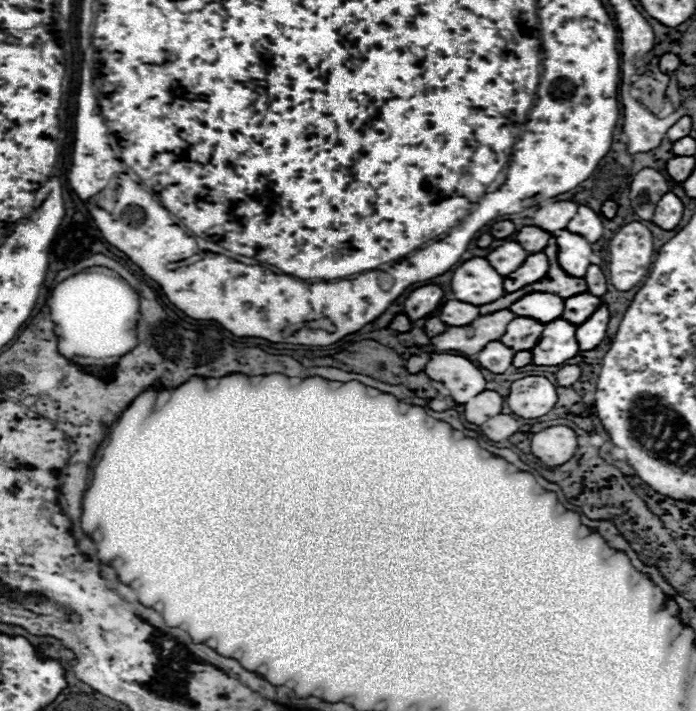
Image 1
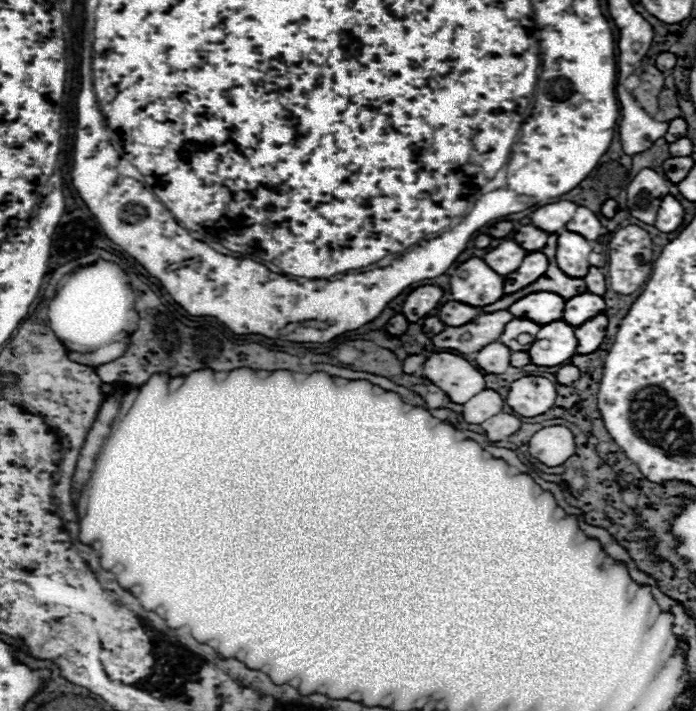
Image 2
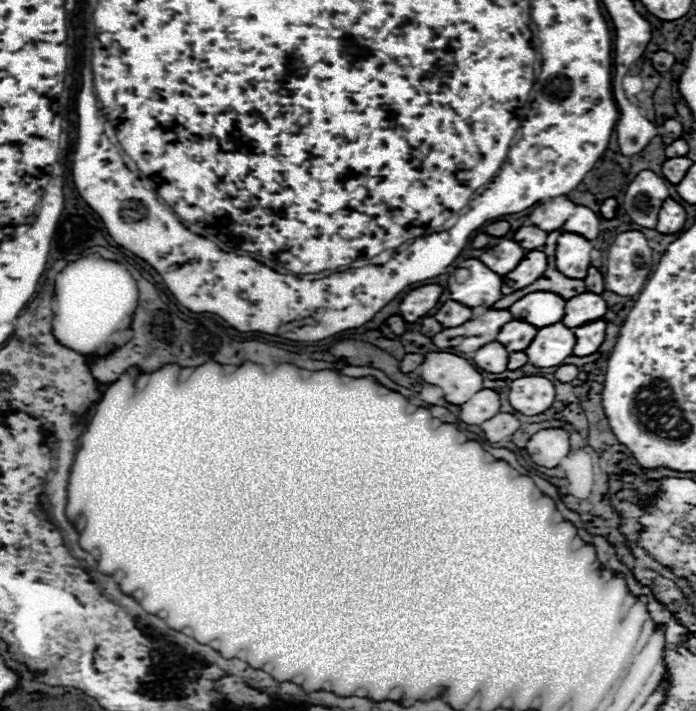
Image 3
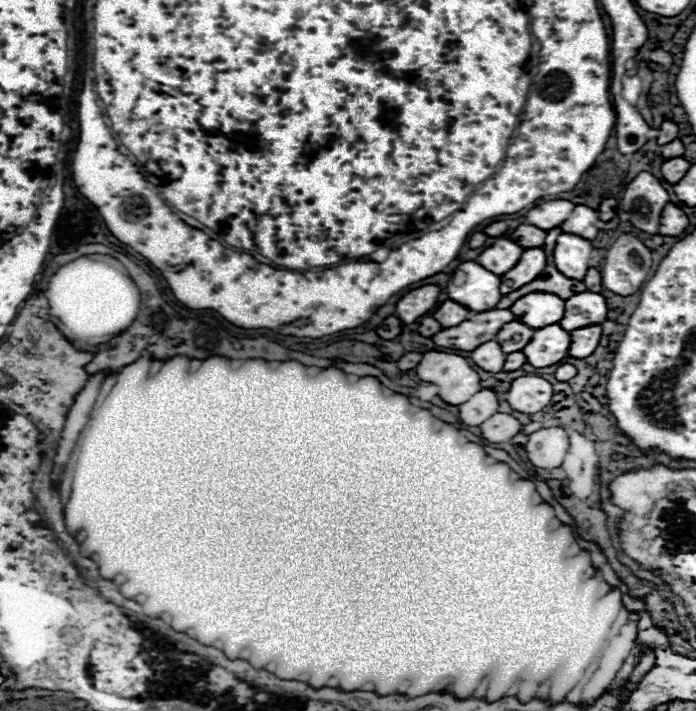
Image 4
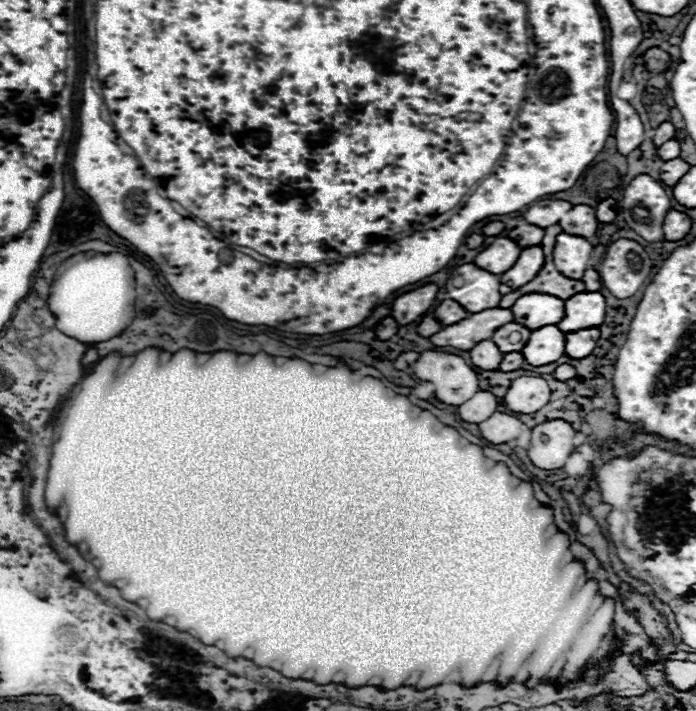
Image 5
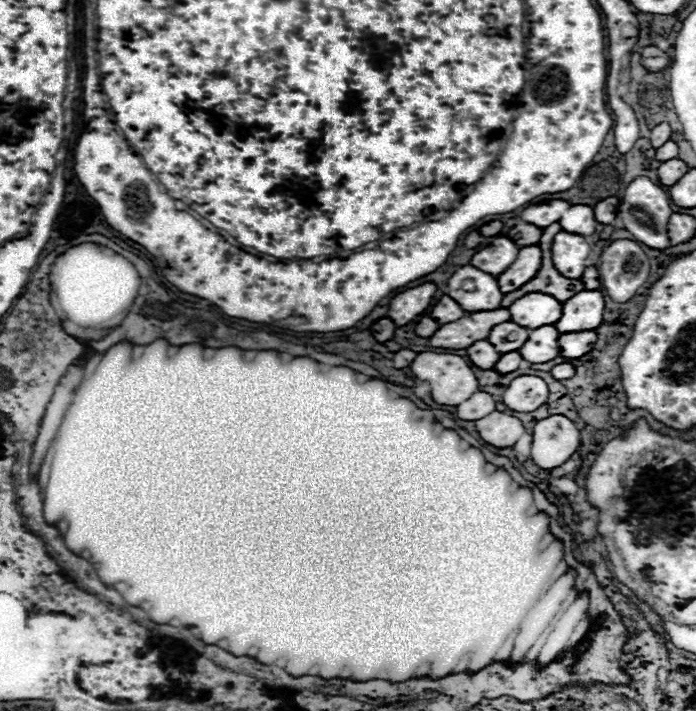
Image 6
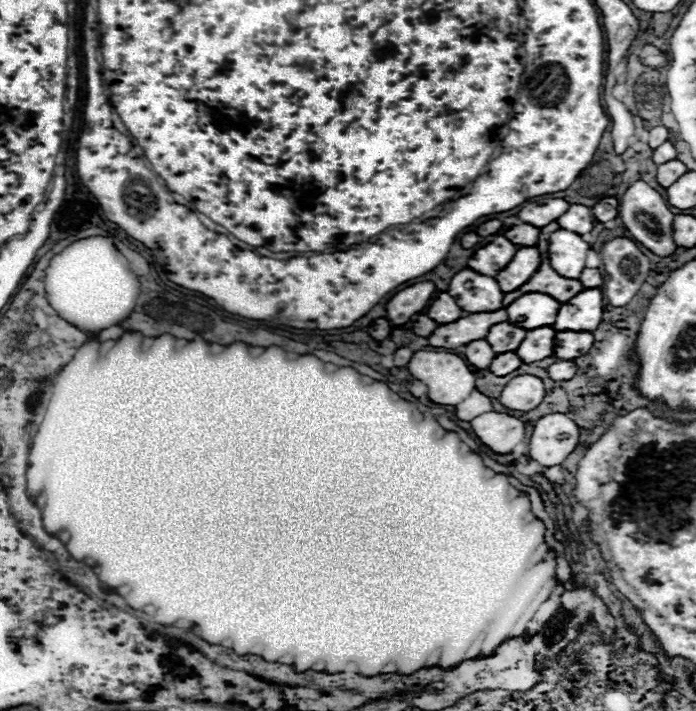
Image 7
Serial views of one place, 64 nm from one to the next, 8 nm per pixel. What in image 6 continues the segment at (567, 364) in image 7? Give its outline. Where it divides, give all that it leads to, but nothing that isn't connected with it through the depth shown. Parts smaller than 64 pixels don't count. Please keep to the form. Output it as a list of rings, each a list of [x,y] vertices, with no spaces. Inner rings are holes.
[[[562,362],[562,364],[558,364],[558,366],[554,366],[552,370],[550,370],[550,374],[552,374],[552,378],[556,378],[556,380],[568,380],[568,378],[572,378],[574,376],[574,366],[570,364],[570,362]]]

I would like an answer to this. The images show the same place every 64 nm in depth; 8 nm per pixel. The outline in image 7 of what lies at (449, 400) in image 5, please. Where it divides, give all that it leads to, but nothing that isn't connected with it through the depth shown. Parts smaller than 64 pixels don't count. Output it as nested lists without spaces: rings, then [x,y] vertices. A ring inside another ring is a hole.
[[[418,350],[406,368],[428,386],[428,398],[436,404],[454,406],[476,388],[474,374],[456,354]]]

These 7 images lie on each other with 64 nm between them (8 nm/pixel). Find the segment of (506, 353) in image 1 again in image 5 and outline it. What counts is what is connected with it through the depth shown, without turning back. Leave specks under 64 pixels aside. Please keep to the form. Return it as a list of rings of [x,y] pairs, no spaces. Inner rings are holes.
[[[482,340],[470,350],[470,358],[474,366],[482,370],[498,370],[502,356],[504,354],[498,350],[498,346],[492,340]]]

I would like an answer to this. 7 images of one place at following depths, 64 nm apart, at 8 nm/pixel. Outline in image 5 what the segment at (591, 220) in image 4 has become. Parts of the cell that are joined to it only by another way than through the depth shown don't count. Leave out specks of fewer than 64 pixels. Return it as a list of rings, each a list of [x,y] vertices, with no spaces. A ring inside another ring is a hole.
[[[574,206],[572,210],[568,210],[564,214],[564,218],[558,222],[562,226],[564,232],[568,234],[576,234],[576,236],[584,236],[590,238],[596,234],[598,230],[598,220],[594,216],[594,208],[590,206]]]

